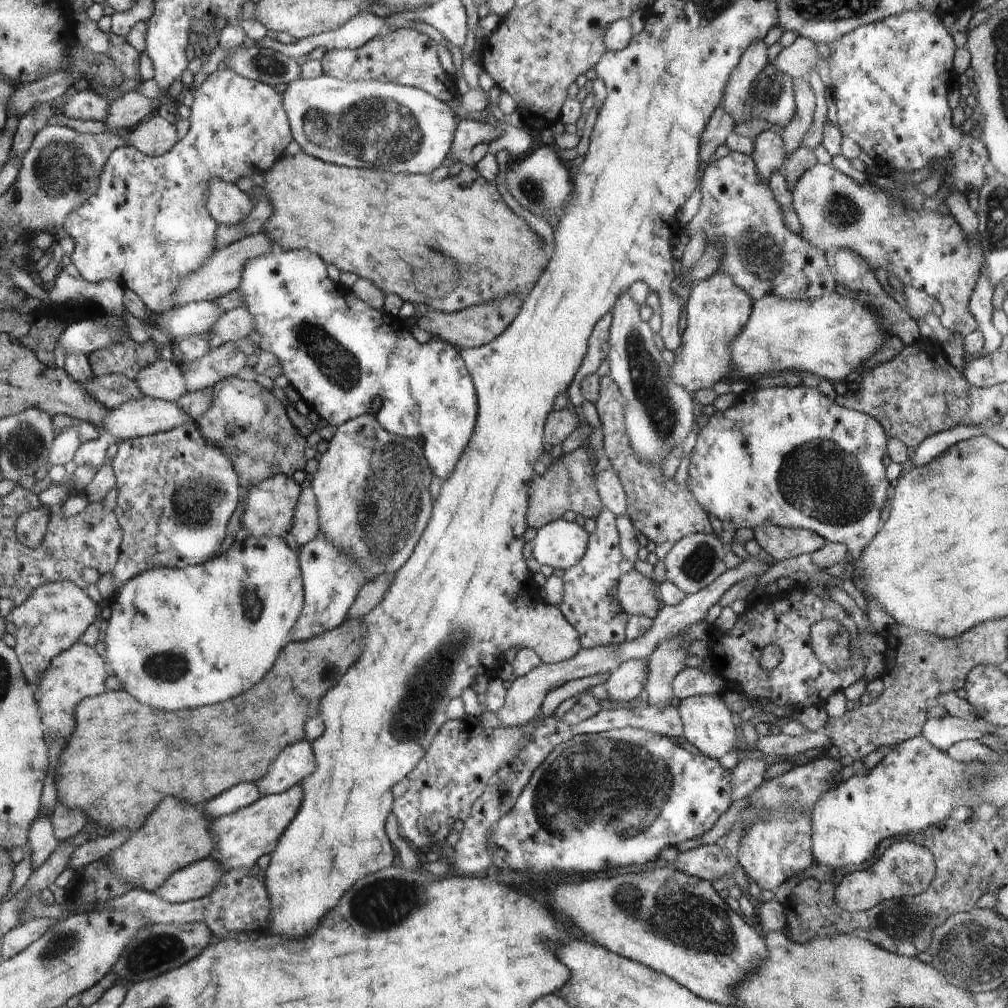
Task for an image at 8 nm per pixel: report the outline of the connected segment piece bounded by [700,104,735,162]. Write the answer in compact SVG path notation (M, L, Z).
M720 104L714 116L709 120L709 124L705 128L705 134L701 136L700 156L702 162L709 162L713 159L714 151L718 146L727 142L734 126L735 124L729 114L722 110Z

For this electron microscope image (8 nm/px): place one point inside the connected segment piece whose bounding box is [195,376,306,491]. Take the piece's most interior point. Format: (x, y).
(250, 425)

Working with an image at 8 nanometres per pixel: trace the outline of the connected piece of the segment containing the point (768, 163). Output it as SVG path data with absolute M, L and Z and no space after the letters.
M767 129L753 141L754 150L750 156L756 162L759 176L768 183L770 175L778 171L787 159L782 137L776 131Z

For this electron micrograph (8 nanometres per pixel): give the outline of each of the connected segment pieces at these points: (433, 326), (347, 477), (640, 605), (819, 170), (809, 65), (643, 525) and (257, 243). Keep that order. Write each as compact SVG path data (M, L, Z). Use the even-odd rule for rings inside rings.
M509 295L504 299L491 301L488 306L479 304L473 307L465 308L464 311L455 313L443 313L431 310L428 314L420 316L416 324L418 328L431 334L433 338L442 339L458 348L476 348L492 342L511 326L514 319L517 318L523 300L517 295Z
M366 414L350 419L337 427L336 433L329 441L328 450L320 454L317 459L318 469L313 474L310 488L314 491L317 500L320 534L328 537L337 547L348 551L363 568L367 581L382 573L394 574L397 570L400 570L402 565L410 558L416 542L420 540L422 533L426 530L433 511L433 499L430 495L430 482L432 482L433 471L430 468L429 461L426 460L424 447L415 440L388 432L378 422L374 414Z
M636 570L621 574L619 599L629 615L644 615L654 618L662 602L656 597L653 579L647 579Z
M818 162L797 180L791 197L790 209L798 215L802 225L800 236L805 241L824 252L830 247L849 248L863 256L873 272L882 267L887 272L894 272L902 284L924 290L934 300L941 302L944 310L942 326L946 330L959 332L964 337L977 330L976 318L969 309L969 300L977 280L982 277L985 256L979 246L979 235L965 236L951 214L943 216L938 211L932 212L924 208L914 211L905 206L903 196L889 196L870 181L858 184L845 173L838 172L831 164Z
M798 37L793 44L782 49L776 60L771 63L794 79L801 78L808 81L819 60L817 44L804 37Z
M608 375L599 377L599 397L594 404L602 424L606 456L616 469L627 496L625 514L631 518L636 531L656 544L655 553L658 559L664 560L670 549L687 534L712 533L708 514L702 510L702 505L689 491L686 483L681 485L674 477L667 479L663 473L662 461L651 461L637 456L625 428L627 398L615 380Z
M260 232L237 240L226 248L215 250L200 271L179 283L175 289L175 306L194 301L216 301L229 292L236 291L241 286L245 264L259 256L268 256L274 251L274 246L273 240L265 232Z

